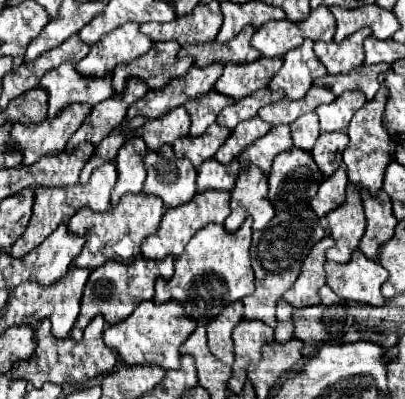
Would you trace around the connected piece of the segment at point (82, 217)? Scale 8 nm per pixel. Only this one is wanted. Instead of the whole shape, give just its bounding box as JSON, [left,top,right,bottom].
[69,193,165,269]

